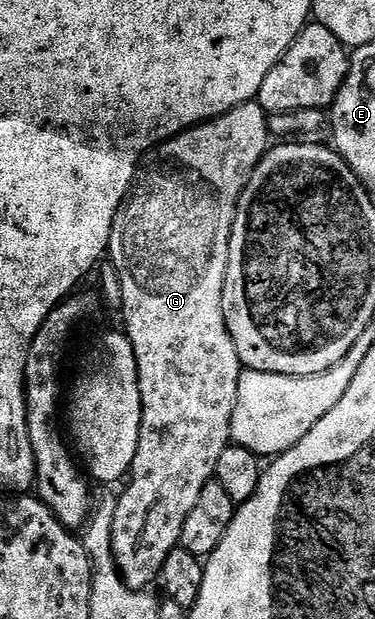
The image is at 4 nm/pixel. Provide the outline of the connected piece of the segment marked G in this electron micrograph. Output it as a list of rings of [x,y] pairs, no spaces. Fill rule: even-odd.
[[[258,102],[242,103],[240,107],[235,107],[221,117],[211,119],[208,123],[201,123],[197,127],[191,127],[188,131],[182,131],[180,135],[175,135],[167,142],[159,144],[155,150],[143,156],[139,169],[135,172],[135,182],[131,184],[131,192],[120,205],[117,217],[113,221],[109,260],[120,274],[124,298],[121,317],[127,322],[125,334],[133,345],[137,357],[143,416],[141,417],[141,437],[137,441],[137,457],[133,457],[133,465],[129,478],[126,480],[127,488],[124,489],[123,496],[118,496],[115,505],[111,549],[115,558],[115,566],[122,575],[123,582],[134,589],[147,589],[152,586],[151,582],[156,582],[159,570],[165,565],[165,557],[169,557],[171,550],[179,546],[185,517],[189,517],[193,505],[197,505],[197,496],[201,494],[201,489],[205,489],[205,485],[215,479],[217,461],[221,461],[221,453],[225,453],[225,449],[232,442],[231,418],[233,409],[237,405],[237,385],[241,374],[241,364],[237,357],[237,349],[233,345],[233,337],[225,325],[223,316],[223,282],[229,265],[229,241],[239,198],[247,187],[247,182],[251,180],[251,174],[255,172],[257,165],[269,150],[268,120],[267,112],[259,108]]]

